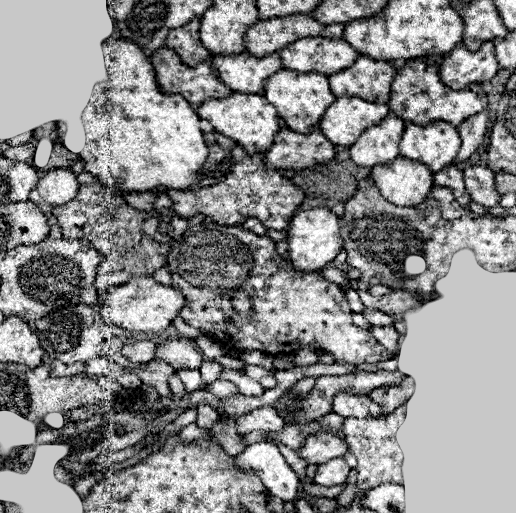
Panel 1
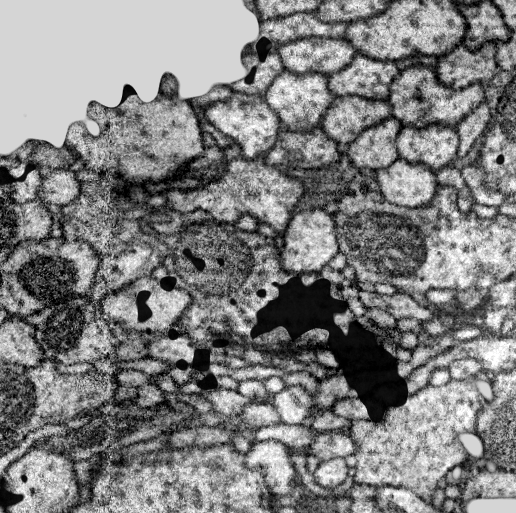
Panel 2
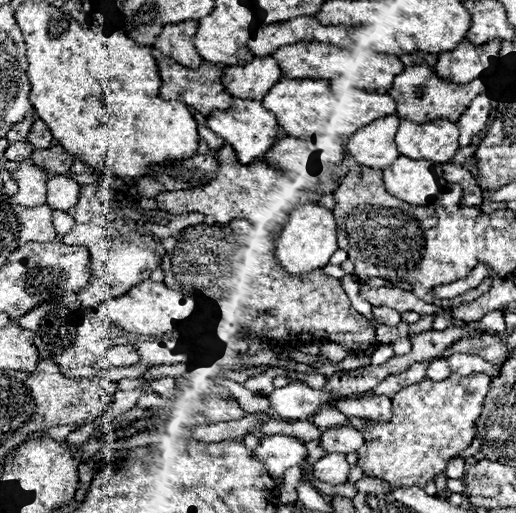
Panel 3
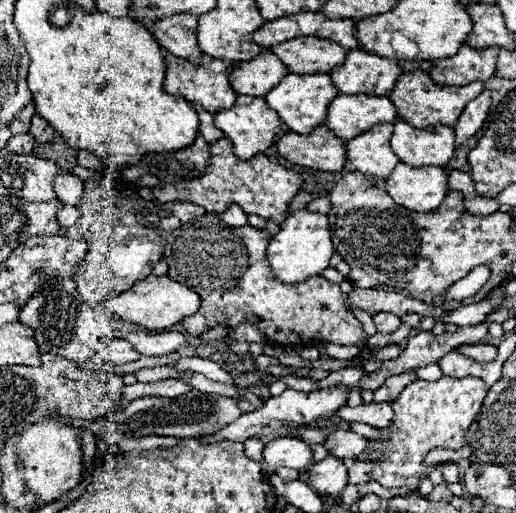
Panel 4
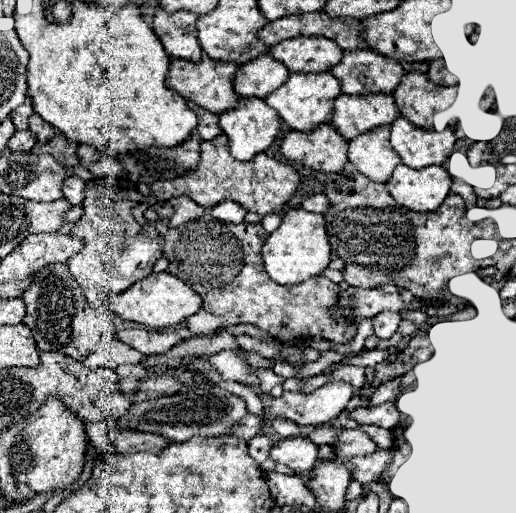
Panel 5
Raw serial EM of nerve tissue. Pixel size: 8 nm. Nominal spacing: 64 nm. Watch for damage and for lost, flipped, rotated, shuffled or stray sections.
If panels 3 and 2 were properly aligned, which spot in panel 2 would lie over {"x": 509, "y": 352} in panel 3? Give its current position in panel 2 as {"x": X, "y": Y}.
{"x": 507, "y": 357}

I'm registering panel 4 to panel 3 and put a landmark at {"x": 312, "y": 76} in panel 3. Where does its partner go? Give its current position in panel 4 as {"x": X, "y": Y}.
{"x": 314, "y": 71}

